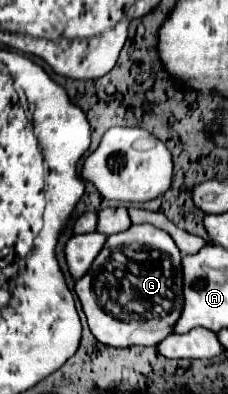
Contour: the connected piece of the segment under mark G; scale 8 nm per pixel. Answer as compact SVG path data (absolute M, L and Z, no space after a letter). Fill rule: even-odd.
M151 224L131 226L129 230L107 238L103 250L97 254L87 274L79 282L75 282L75 292L81 300L89 330L101 344L113 348L127 348L133 344L157 346L165 336L173 332L173 324L181 316L181 252L165 230L159 230Z

